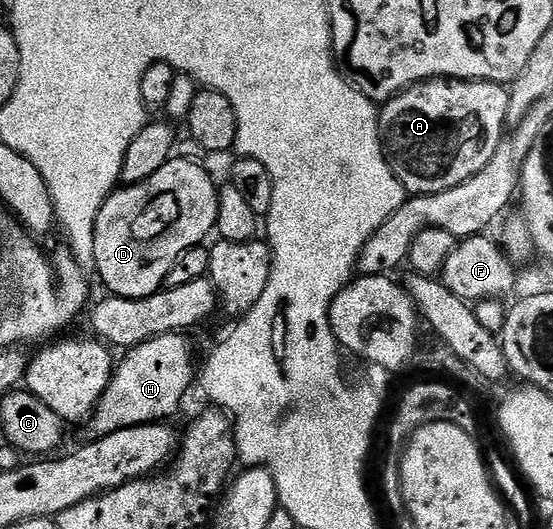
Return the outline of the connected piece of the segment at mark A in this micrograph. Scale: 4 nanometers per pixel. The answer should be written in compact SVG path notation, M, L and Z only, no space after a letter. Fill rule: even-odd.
M437 77L431 81L419 81L409 89L403 89L395 97L383 102L379 110L380 142L388 156L388 165L409 194L437 193L458 183L466 183L498 151L498 143L503 139L507 126L507 105L509 90L494 81L454 81Z

